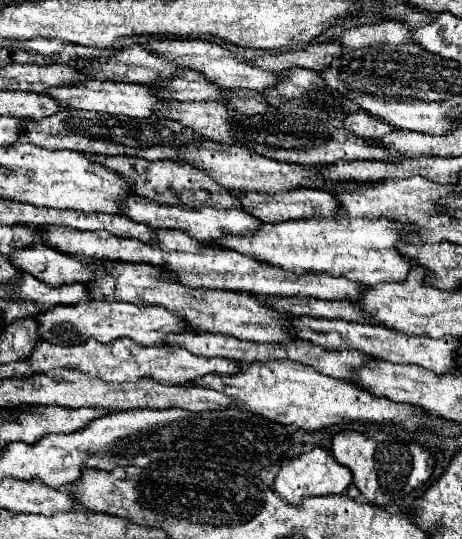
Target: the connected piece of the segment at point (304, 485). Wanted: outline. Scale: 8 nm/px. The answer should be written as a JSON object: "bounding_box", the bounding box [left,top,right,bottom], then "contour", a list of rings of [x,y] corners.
{"bounding_box":[273,448,353,504],"contour":[[[313,448],[311,452],[307,452],[303,456],[297,456],[295,460],[289,460],[287,464],[283,464],[279,474],[275,476],[273,488],[287,502],[297,504],[297,502],[301,502],[303,498],[309,498],[309,496],[343,494],[349,488],[351,480],[353,480],[353,474],[347,466],[339,464],[325,448]]]}

